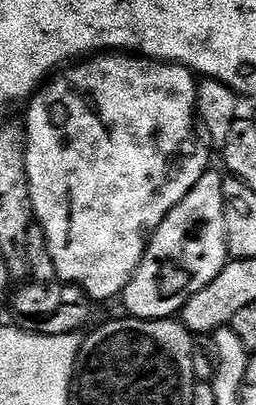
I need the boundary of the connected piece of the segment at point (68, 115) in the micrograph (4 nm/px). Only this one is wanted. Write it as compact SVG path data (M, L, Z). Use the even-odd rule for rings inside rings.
M97 53L92 57L86 58L84 61L78 62L76 65L69 65L64 69L58 70L56 74L38 90L37 94L34 95L32 99L28 100L27 108L29 107L29 116L24 116L23 122L25 124L25 136L27 137L27 181L31 185L33 214L36 222L41 225L43 233L45 234L46 244L49 246L50 255L53 258L54 267L57 270L57 279L66 283L76 283L77 286L85 291L85 294L89 296L90 300L113 299L116 295L118 298L118 296L124 292L125 287L131 281L131 277L137 272L137 267L141 264L141 258L145 256L147 236L156 231L159 224L167 217L167 213L171 213L173 206L176 205L190 189L188 173L181 167L177 167L173 171L173 158L175 158L193 139L193 127L195 131L195 120L197 119L197 85L198 80L195 78L194 72L190 71L187 67L182 67L179 63L166 63L160 59L147 59L145 56L136 53Z

